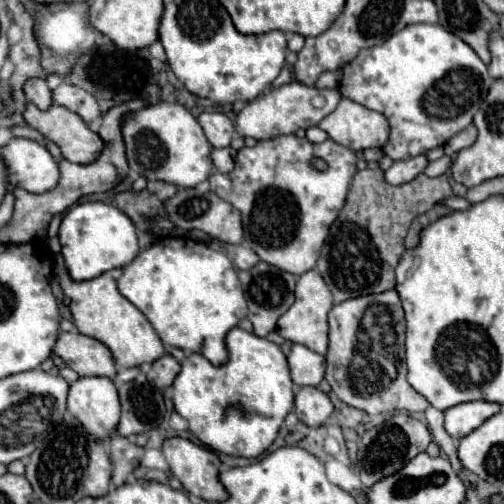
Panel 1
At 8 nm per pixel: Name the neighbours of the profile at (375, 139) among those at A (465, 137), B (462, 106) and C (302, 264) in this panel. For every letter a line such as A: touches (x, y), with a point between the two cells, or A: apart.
A: apart
B: touches (375, 111)
C: touches (342, 145)

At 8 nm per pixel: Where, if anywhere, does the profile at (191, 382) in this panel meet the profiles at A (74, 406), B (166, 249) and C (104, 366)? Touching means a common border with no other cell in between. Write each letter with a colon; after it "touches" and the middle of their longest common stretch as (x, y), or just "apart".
A: apart
B: touches (226, 350)
C: apart

